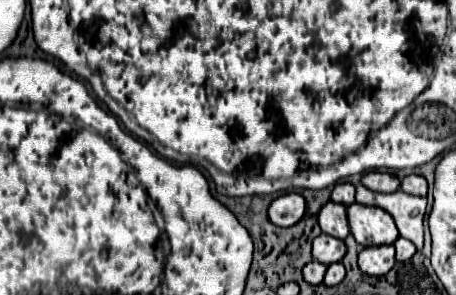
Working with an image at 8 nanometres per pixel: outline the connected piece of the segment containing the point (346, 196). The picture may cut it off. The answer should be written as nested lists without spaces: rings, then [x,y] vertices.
[[[338,183],[332,189],[332,201],[342,203],[342,205],[352,205],[354,203],[354,185],[352,183]]]

